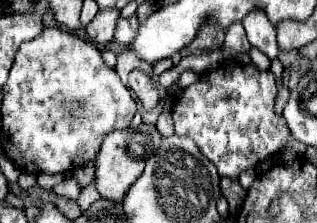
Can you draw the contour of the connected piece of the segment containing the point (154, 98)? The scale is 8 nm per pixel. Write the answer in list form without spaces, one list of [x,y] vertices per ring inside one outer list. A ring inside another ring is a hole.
[[[132,73],[128,79],[128,87],[136,93],[146,111],[152,111],[160,103],[160,91],[152,77],[148,77],[146,73]]]

